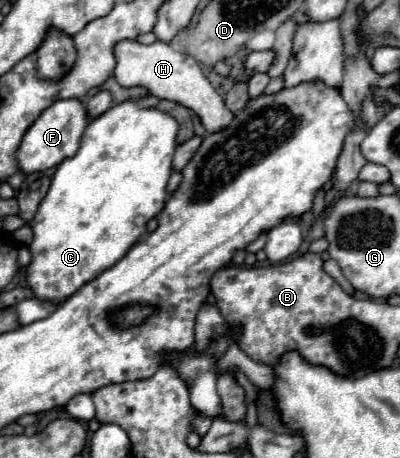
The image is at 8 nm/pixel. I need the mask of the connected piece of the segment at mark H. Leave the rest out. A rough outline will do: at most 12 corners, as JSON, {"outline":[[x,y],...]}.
{"outline":[[165,42],[115,46],[115,80],[191,108],[233,120],[193,56]]}

